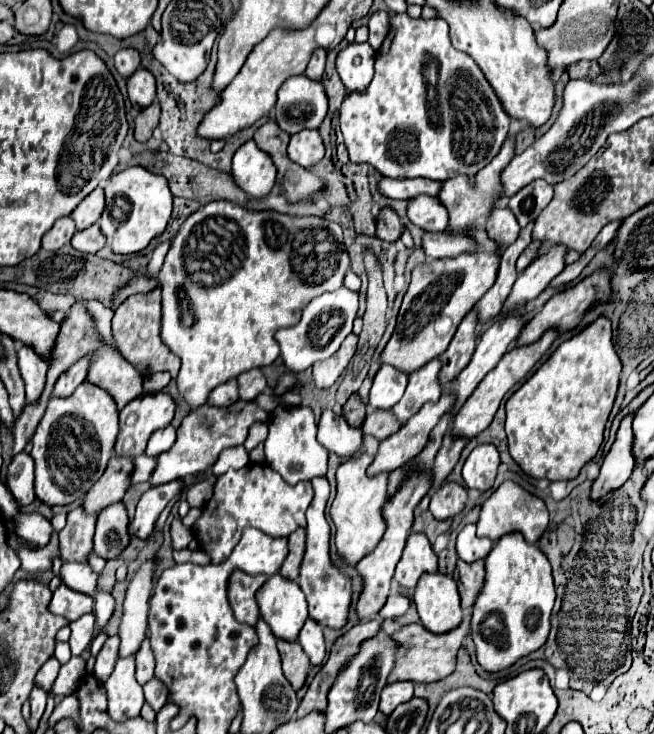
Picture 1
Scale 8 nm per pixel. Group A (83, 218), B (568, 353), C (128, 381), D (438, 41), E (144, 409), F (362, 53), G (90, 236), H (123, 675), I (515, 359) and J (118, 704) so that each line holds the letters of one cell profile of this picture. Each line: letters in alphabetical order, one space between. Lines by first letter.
A
B
C
D
E
F
G
H J
I

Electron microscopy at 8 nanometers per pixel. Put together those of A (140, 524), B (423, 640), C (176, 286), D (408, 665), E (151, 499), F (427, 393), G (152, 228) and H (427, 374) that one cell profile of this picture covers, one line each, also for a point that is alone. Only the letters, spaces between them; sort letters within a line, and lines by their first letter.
A E
B D
C
F H
G

